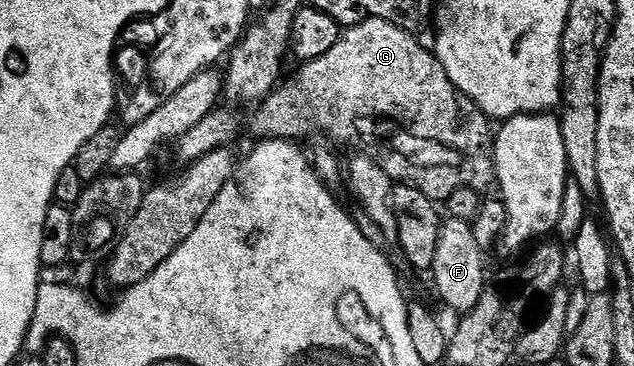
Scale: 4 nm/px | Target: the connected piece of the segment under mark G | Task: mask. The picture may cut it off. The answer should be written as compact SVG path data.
M365 18L349 27L327 54L305 63L301 69L291 86L279 85L251 113L255 113L250 118L250 130L255 139L299 140L319 130L342 146L372 154L395 183L415 187L439 204L460 188L472 188L486 194L495 187L497 178L491 119L468 95L460 92L456 84L452 84L437 56L421 46L407 30L388 20Z

